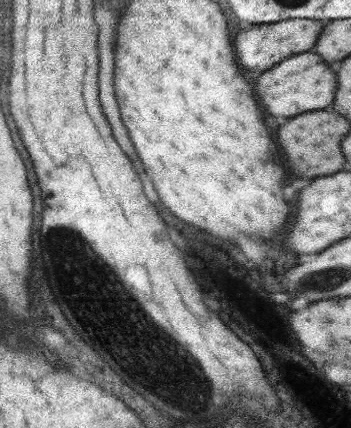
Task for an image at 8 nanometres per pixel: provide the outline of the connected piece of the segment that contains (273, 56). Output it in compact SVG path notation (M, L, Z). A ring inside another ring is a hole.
M282 20L280 24L260 24L250 30L242 30L236 38L236 56L244 68L264 72L276 66L280 60L312 50L320 38L322 22L320 20Z

